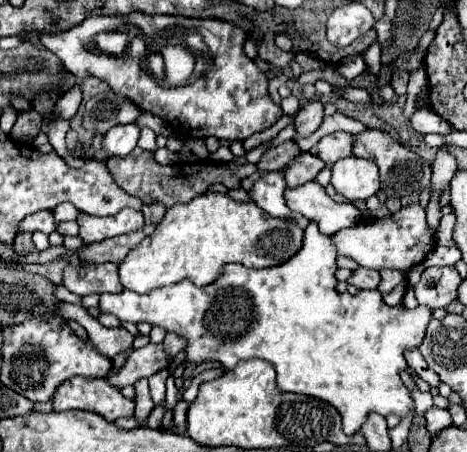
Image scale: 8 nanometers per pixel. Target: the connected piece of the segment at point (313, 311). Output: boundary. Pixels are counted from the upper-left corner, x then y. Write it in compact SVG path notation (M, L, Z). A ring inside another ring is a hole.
M311 221L311 223L307 225L305 233L303 233L303 245L301 245L301 249L299 249L289 261L285 261L283 265L269 267L269 269L247 269L247 267L243 267L243 265L229 263L229 265L225 265L223 273L221 273L213 283L209 283L209 285L205 285L205 287L195 287L195 285L189 283L189 281L179 281L179 283L175 283L175 285L151 289L151 291L145 293L145 295L135 293L135 291L131 291L131 289L123 289L121 293L103 293L103 295L101 295L99 309L101 309L103 313L111 313L111 315L119 317L119 319L125 321L125 323L135 323L135 325L137 325L137 323L149 323L149 325L153 325L153 327L159 325L159 327L163 327L165 331L171 331L171 333L183 337L183 339L187 341L187 347L185 347L185 359L187 359L187 363L185 363L185 373L183 373L185 377L191 377L191 375L193 375L193 369L195 369L199 363L205 363L205 361L219 361L225 369L233 369L239 361L265 359L265 361L269 361L269 363L275 367L275 371L277 371L277 387L279 387L281 391L295 391L295 393L303 393L303 395L311 395L311 397L329 401L329 403L339 411L339 415L341 415L341 419L343 419L343 431L345 431L345 435L355 435L357 431L361 431L363 423L367 421L367 417L369 417L371 413L379 413L379 415L383 415L383 417L387 417L387 415L399 415L401 419L413 415L413 405L415 405L415 401L413 401L409 389L403 385L399 373L401 373L401 369L405 370L407 368L407 361L405 361L405 357L403 357L405 351L407 351L407 349L417 349L417 347L423 343L425 329L427 329L427 323L429 323L429 319L431 319L431 309L425 309L423 305L419 305L419 307L415 307L415 309L407 309L407 307L403 307L403 305L389 307L389 305L383 301L383 297L381 297L381 293L379 293L377 289L373 289L373 291L359 291L357 295L339 293L339 291L335 289L335 285L337 285L335 273L337 273L337 269L339 269L339 267L337 267L337 261L335 261L335 259L337 259L337 253L333 253L333 245L329 245L329 241L331 241L331 237L321 235L319 229L317 229L317 225L313 225L313 221Z

